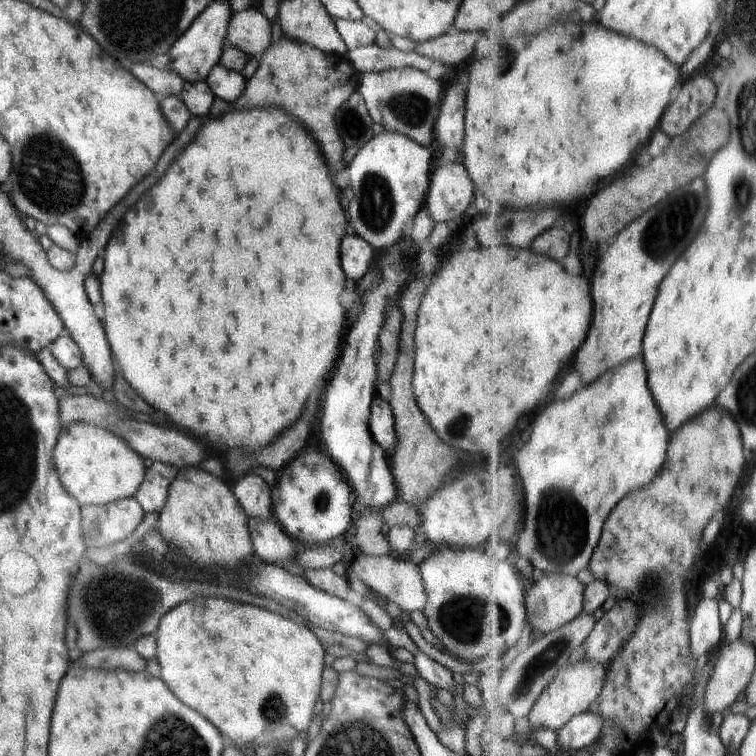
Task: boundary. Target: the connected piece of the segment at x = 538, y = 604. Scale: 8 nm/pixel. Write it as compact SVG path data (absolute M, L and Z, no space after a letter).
M545 574L528 592L527 603L530 619L530 631L536 634L552 633L569 625L585 612L586 588L584 582L576 575Z

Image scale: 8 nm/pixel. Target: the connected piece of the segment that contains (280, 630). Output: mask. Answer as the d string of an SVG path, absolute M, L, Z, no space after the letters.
M196 598L192 602L180 604L162 616L157 632L154 635L157 643L156 658L160 664L162 674L160 679L168 686L169 690L184 704L206 716L214 726L220 726L219 731L232 742L238 749L254 742L272 743L281 739L291 739L305 731L314 730L314 706L320 698L323 670L325 669L323 646L312 632L310 626L304 626L299 621L291 621L277 613L272 613L264 608L256 608L242 602L232 602L226 598Z

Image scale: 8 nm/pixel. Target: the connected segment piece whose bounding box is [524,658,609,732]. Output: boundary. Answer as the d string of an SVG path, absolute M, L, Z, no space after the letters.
M585 658L582 659L577 665L568 667L568 671L563 671L554 678L553 684L542 694L541 700L534 706L524 727L536 728L536 730L552 728L556 732L561 731L573 718L590 711L592 705L601 697L608 680L607 666L596 664L596 662Z

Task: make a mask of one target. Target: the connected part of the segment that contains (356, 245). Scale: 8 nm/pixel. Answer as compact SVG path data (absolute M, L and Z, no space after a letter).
M346 235L340 244L340 262L347 278L357 284L370 275L370 264L374 261L374 248L357 235Z

